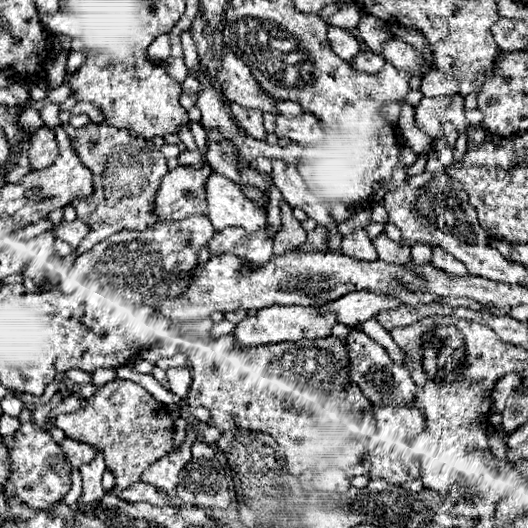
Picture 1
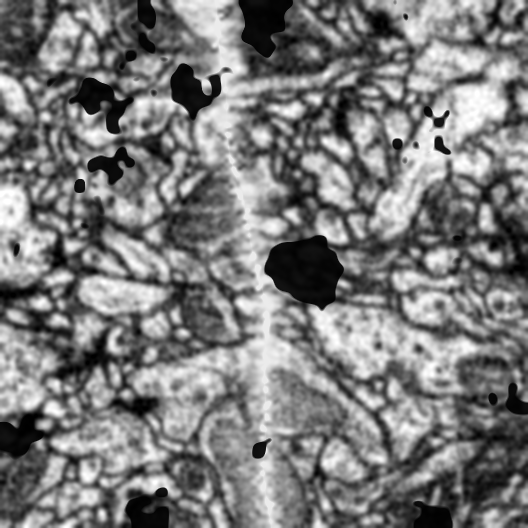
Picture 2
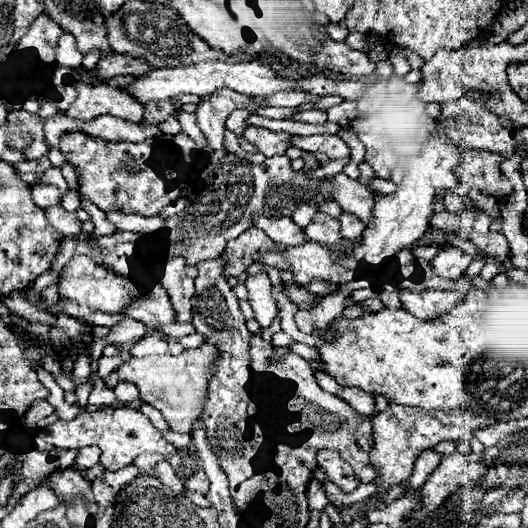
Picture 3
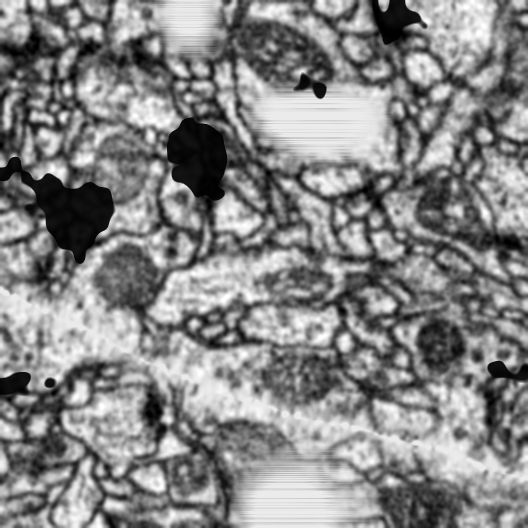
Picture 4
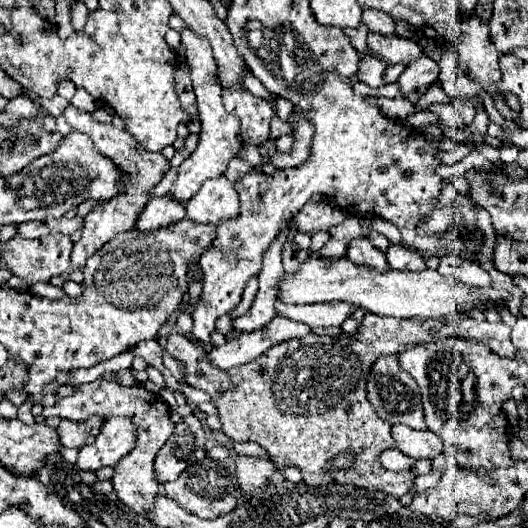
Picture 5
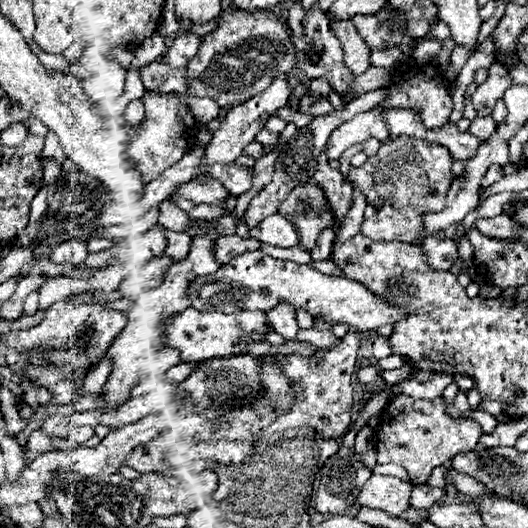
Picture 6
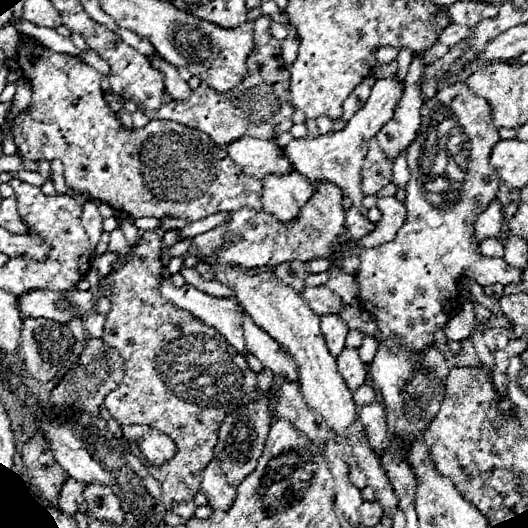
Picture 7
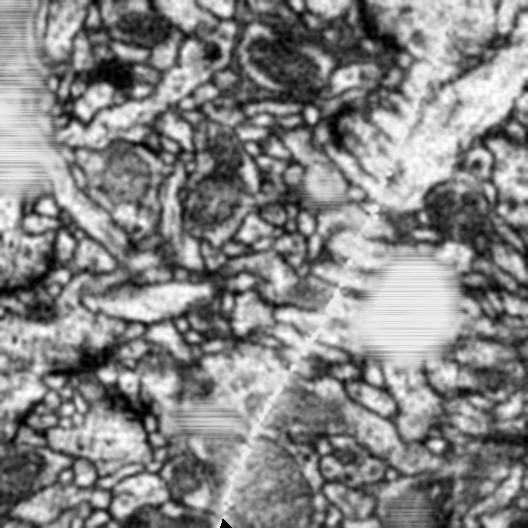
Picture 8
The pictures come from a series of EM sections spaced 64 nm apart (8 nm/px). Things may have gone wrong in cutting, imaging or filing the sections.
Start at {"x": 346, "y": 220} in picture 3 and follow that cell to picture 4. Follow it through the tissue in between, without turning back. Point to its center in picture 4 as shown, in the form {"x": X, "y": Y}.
{"x": 388, "y": 250}

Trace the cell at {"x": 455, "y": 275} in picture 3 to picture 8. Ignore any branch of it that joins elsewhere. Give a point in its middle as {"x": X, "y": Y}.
{"x": 451, "y": 253}

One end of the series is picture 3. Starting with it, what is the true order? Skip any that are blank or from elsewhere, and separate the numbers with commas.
3, 2, 8, 6, 4, 1, 7, 5

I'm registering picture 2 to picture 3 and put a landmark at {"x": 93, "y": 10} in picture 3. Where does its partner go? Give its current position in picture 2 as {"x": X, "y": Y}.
{"x": 108, "y": 12}

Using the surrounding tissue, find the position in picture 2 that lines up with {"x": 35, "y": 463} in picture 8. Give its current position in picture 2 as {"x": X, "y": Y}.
{"x": 41, "y": 463}

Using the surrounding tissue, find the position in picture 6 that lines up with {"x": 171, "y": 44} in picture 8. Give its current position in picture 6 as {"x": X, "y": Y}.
{"x": 356, "y": 45}

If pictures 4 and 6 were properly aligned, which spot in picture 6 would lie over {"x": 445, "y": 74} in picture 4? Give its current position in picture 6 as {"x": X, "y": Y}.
{"x": 82, "y": 67}

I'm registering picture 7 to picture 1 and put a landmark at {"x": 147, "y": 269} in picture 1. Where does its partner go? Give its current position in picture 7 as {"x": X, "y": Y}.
{"x": 189, "y": 180}

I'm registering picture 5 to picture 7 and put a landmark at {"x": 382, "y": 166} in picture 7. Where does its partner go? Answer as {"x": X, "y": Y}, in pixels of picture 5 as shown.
{"x": 256, "y": 111}

